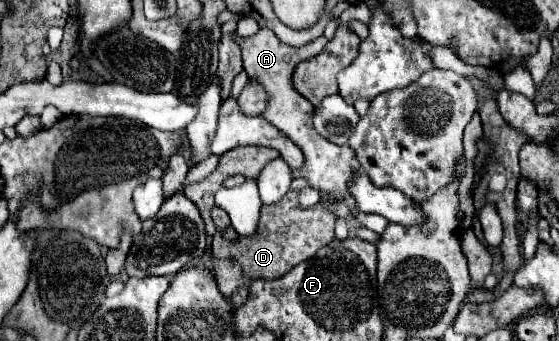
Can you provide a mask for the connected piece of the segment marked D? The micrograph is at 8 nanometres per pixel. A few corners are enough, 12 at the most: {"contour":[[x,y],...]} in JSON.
{"contour":[[299,190],[261,206],[255,234],[229,240],[215,206],[215,258],[249,278],[281,278],[335,238],[335,210]]}

